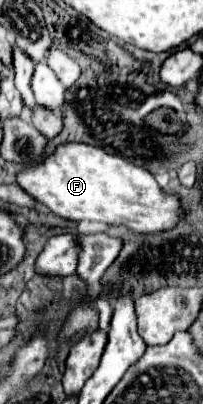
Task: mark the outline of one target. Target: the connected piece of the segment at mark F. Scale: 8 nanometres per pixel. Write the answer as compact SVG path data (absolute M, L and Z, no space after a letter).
M79 142L59 146L43 164L17 174L17 184L61 218L123 226L137 234L173 230L187 214L181 196L167 194L143 166L127 162L119 154L109 154L103 148Z

